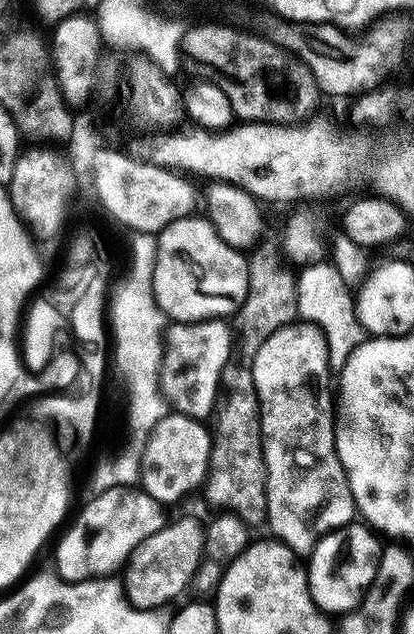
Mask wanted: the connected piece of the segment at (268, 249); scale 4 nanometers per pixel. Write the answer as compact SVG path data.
M264 238L251 249L248 256L248 296L234 317L235 363L247 365L255 356L258 346L262 346L262 342L266 342L270 334L297 319L296 276L285 264L281 245L277 241L275 244L274 241Z

